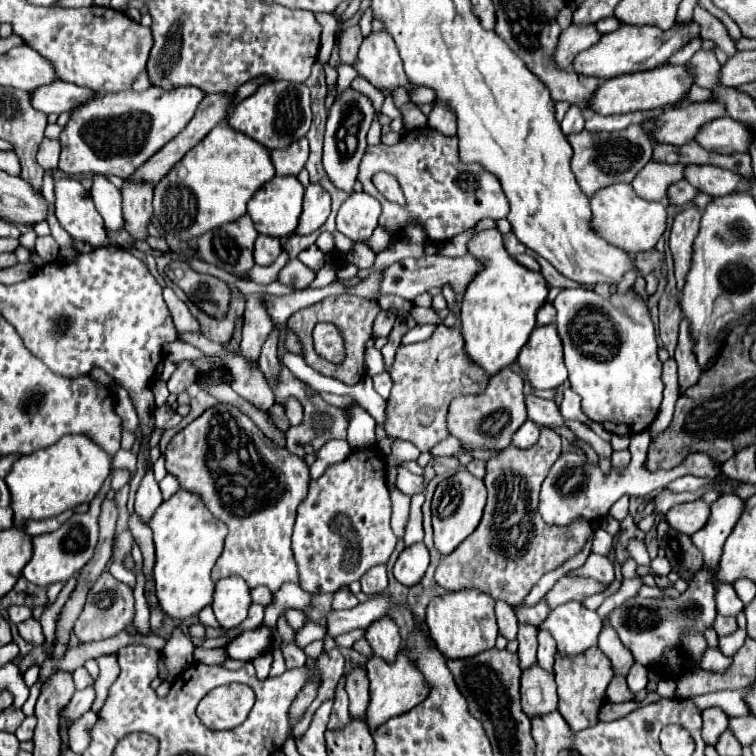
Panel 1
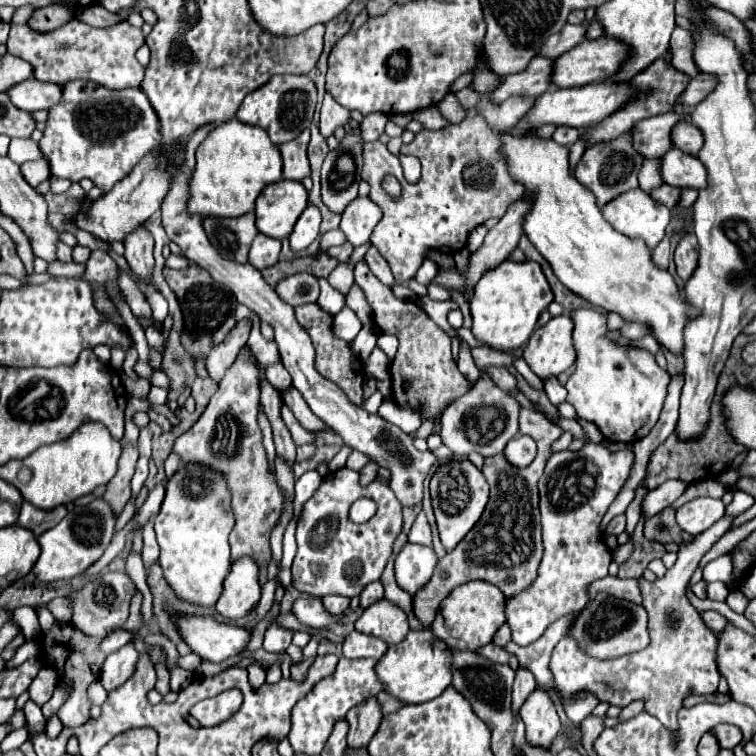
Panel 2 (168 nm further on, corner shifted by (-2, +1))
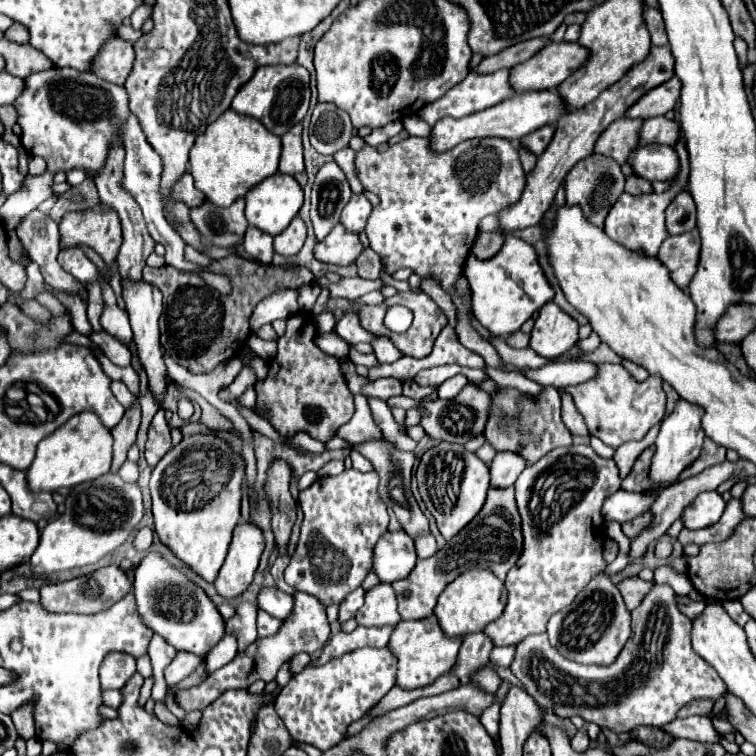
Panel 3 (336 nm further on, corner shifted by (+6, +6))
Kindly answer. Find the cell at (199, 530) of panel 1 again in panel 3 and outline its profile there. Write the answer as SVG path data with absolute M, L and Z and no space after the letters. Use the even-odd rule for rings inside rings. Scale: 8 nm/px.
M188 436L174 446L152 470L150 493L152 514L158 540L168 546L178 560L182 560L192 572L202 576L206 582L214 582L218 570L224 564L232 530L240 520L240 496L244 480L244 462L240 452L228 442L214 436ZM196 486L196 508L182 510L172 506L168 500L188 500L186 492L192 494Z

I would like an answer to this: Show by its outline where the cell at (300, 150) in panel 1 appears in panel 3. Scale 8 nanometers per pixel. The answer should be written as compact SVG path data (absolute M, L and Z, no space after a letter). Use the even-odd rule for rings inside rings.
M296 124L282 136L282 154L280 154L280 168L278 168L282 174L304 172L300 134L302 134L302 124Z

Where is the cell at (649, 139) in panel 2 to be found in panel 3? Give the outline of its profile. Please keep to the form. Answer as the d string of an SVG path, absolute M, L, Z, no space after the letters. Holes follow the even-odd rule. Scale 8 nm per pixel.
M618 118L614 124L610 124L602 136L596 142L594 152L612 156L618 164L626 164L628 156L632 150L640 146L640 128L642 128L642 118Z

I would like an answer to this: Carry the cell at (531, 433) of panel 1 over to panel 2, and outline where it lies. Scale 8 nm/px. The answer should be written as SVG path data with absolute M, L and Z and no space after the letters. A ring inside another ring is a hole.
M518 435L516 439L508 441L508 445L504 449L504 457L510 465L514 465L518 469L528 467L536 457L536 443L532 441L532 437Z

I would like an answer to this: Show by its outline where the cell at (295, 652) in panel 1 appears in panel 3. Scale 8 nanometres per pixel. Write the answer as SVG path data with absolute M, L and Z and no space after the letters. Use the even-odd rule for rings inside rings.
M258 612L258 638L274 636L280 630L282 620L276 620L274 616L268 616L266 612Z

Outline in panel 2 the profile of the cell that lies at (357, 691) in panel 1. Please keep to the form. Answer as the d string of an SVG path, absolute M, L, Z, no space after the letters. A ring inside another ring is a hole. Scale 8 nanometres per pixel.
M370 697L362 705L350 709L346 719L350 725L348 747L354 747L354 749L368 747L370 739L376 735L380 721L382 721L382 713L380 713L380 705L378 705L376 697Z

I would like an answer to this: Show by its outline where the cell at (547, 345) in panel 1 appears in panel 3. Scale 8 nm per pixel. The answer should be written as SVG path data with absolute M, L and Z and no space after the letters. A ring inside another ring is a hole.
M554 302L542 306L530 332L530 348L546 360L556 360L578 342L578 322Z

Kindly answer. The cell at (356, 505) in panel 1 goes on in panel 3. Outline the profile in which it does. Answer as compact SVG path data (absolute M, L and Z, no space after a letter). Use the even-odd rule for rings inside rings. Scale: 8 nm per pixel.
M354 468L344 470L338 476L324 476L318 478L310 488L300 492L300 508L304 512L304 520L300 526L300 538L296 544L296 550L290 558L288 568L284 570L284 580L294 586L300 592L308 592L322 600L324 604L332 602L342 602L352 590L356 590L366 574L372 570L372 556L374 556L374 546L388 532L388 510L386 504L380 500L378 492L378 474L368 472L362 474Z

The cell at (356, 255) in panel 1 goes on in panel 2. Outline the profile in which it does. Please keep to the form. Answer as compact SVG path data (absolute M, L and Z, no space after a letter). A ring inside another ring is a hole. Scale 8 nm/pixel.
M358 261L354 267L356 283L362 287L370 307L372 307L372 321L382 333L392 333L398 337L398 353L392 361L390 375L392 375L392 395L394 401L408 405L410 409L420 411L422 419L436 415L444 409L452 399L464 395L472 383L458 371L452 351L450 351L450 337L426 315L426 311L412 303L396 299L386 285L382 285L372 271L368 269L366 261Z

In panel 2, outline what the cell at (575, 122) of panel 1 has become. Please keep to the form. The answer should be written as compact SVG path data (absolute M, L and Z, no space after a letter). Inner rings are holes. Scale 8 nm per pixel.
M556 129L554 135L552 135L552 139L554 139L556 143L560 143L560 145L570 147L572 143L578 141L578 135L580 135L578 129Z

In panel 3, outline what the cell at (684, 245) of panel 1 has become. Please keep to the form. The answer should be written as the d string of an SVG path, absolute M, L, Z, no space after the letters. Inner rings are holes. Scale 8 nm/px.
M696 230L680 236L670 236L662 242L658 258L670 270L670 276L676 282L676 286L686 290L688 282L696 272L698 252L700 252L700 236Z

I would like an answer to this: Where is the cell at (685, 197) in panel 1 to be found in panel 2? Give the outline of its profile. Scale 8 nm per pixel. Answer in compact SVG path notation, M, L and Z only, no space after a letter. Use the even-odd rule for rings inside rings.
M660 185L650 191L650 197L660 201L662 205L668 205L668 209L674 209L678 203L678 197L680 197L680 189L672 189L670 185Z

